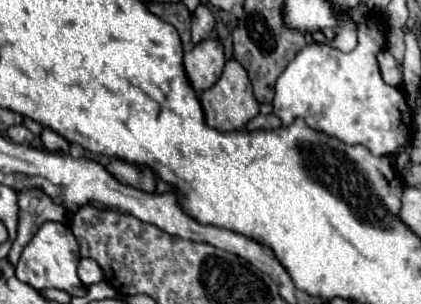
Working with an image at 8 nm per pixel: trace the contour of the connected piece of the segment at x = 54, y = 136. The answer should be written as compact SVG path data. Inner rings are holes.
M45 128L43 134L41 134L41 140L43 140L43 144L45 144L47 150L61 152L61 154L69 154L69 142L65 138L61 138L57 132Z

